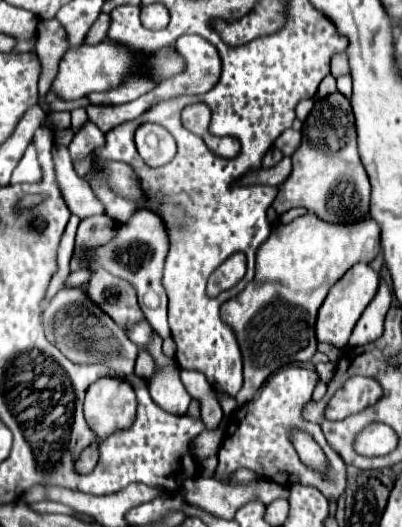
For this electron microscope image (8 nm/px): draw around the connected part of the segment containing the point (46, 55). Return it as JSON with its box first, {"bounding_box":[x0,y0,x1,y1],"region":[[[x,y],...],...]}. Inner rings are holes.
{"bounding_box":[36,20,70,116],"region":[[[48,20],[48,22],[38,22],[37,26],[38,38],[36,43],[36,53],[40,62],[42,62],[42,74],[40,74],[40,84],[38,84],[39,104],[48,116],[50,109],[48,104],[44,102],[46,92],[52,86],[52,78],[58,72],[58,62],[60,58],[66,54],[66,50],[70,48],[66,42],[66,30],[60,22]]]}

